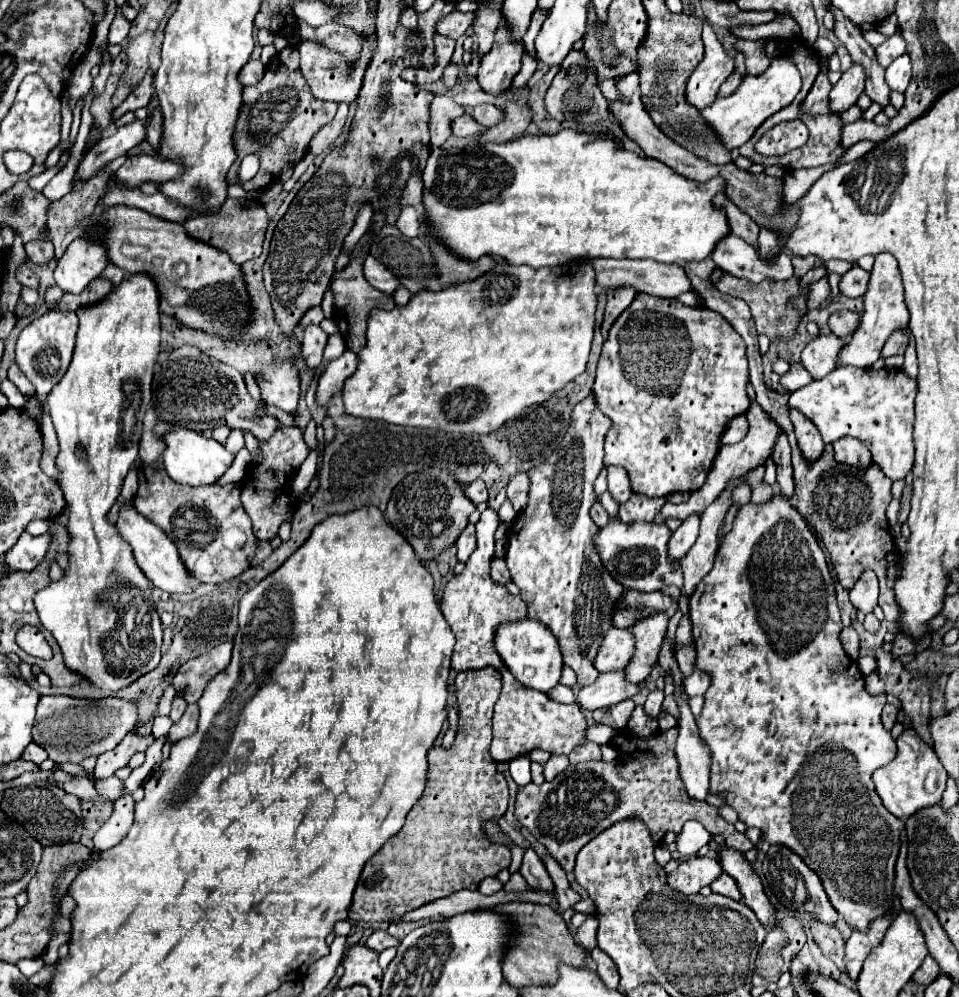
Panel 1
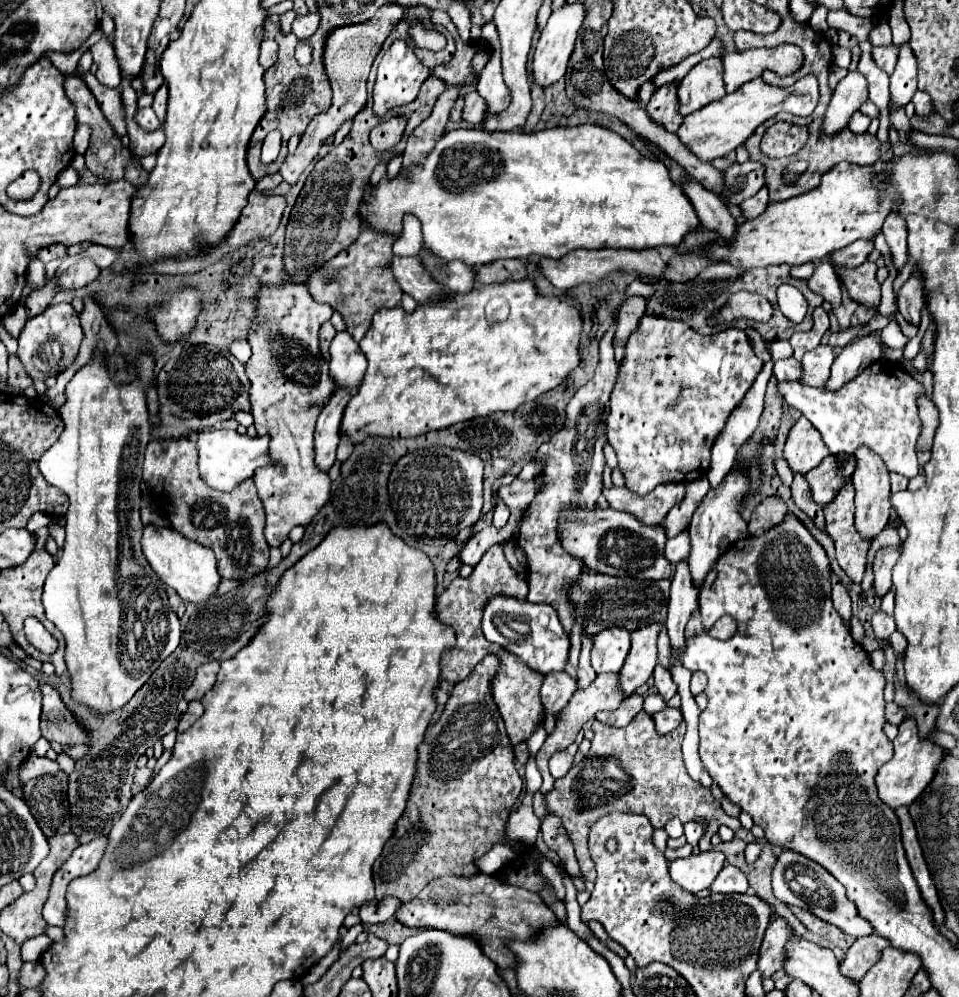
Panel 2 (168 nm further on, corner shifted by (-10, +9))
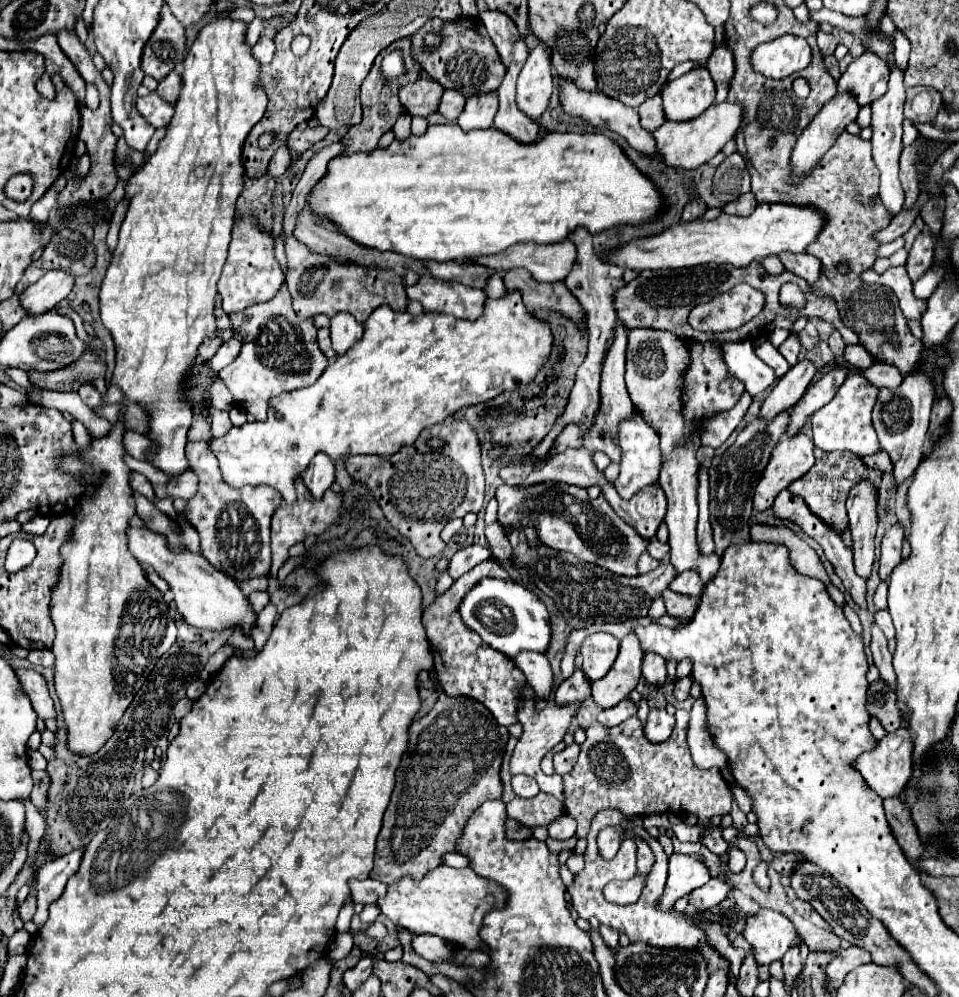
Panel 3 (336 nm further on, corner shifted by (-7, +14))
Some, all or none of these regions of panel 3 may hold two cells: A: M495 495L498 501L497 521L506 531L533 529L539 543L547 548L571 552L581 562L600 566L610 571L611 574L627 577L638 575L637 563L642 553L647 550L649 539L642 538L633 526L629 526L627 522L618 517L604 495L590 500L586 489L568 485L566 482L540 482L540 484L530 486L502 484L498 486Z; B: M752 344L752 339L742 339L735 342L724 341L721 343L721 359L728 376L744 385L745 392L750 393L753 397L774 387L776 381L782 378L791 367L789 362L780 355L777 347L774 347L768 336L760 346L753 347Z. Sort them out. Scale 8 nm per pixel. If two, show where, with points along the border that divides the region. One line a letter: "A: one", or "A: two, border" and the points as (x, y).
A: one
B: two, border (753, 347), (754, 353), (771, 369), (778, 379)

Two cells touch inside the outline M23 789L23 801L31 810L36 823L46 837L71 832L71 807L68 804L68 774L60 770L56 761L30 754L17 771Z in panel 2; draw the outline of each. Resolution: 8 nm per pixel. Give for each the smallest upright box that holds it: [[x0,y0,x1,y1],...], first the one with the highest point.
[[17,754,59,787],[22,770,71,837]]

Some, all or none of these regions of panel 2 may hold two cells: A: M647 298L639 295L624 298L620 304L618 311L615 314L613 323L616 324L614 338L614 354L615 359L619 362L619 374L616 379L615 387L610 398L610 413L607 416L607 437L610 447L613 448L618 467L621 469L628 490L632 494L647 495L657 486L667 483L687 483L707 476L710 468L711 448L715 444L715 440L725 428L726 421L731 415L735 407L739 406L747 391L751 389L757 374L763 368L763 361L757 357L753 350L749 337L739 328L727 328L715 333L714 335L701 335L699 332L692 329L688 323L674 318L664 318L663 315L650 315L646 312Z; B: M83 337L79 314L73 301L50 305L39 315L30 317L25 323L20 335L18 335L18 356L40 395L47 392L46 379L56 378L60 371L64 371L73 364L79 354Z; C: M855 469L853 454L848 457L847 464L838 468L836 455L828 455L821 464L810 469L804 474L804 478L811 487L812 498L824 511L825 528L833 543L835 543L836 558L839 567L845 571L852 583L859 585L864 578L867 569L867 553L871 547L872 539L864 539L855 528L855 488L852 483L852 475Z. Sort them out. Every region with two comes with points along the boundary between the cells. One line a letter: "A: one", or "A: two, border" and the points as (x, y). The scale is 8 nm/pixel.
A: two, border (645, 311), (637, 325), (626, 338), (624, 354), (620, 363)
B: one
C: two, border (850, 481), (846, 481), (831, 500), (822, 506)

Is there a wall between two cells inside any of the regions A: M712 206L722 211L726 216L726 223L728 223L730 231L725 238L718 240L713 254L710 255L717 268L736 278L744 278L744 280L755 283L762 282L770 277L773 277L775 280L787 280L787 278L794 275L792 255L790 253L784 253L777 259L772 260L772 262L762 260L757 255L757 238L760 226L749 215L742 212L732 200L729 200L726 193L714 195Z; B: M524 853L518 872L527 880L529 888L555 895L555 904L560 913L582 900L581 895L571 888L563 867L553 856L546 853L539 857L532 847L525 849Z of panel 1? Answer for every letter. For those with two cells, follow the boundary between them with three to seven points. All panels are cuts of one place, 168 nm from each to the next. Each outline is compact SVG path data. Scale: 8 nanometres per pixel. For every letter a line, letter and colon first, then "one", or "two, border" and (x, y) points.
A: two, border (729, 233), (744, 239), (755, 249)
B: two, border (542, 857), (544, 867), (552, 879), (554, 894)

